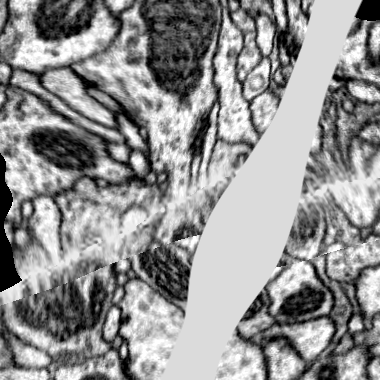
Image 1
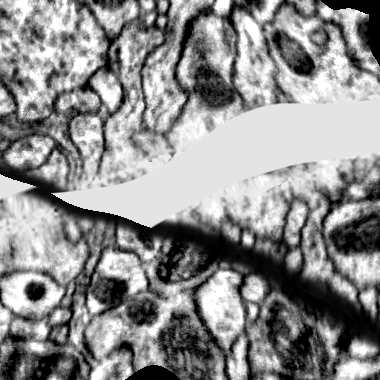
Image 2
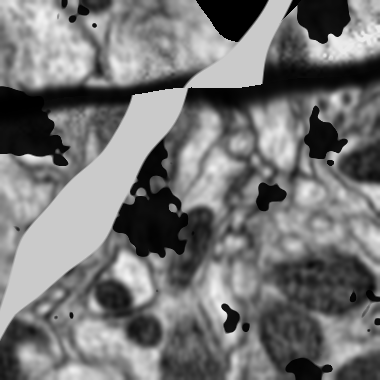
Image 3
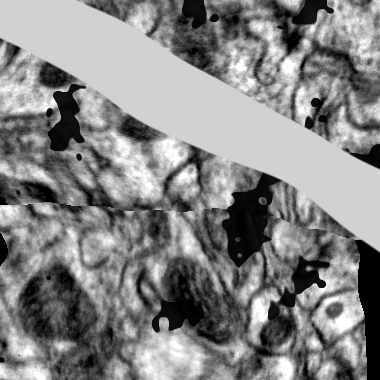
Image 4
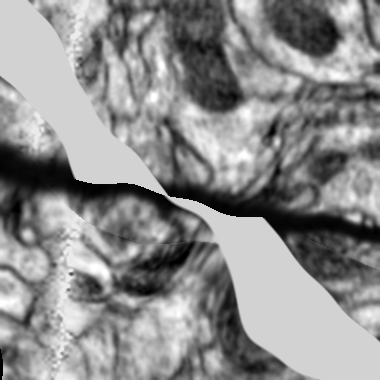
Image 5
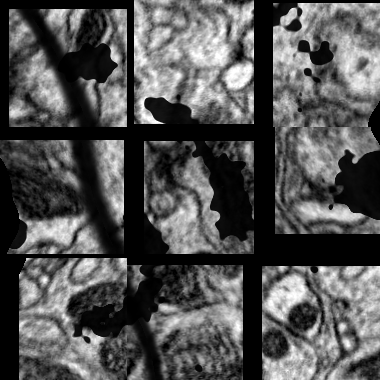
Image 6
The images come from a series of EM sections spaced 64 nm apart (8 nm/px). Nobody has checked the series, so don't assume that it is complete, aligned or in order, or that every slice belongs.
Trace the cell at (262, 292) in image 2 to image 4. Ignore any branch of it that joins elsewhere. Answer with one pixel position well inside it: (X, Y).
(128, 331)

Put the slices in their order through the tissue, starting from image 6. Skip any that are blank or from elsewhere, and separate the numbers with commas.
6, 3, 2, 4, 5, 1

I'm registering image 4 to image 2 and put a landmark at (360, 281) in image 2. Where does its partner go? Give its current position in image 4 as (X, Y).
(0, 226)

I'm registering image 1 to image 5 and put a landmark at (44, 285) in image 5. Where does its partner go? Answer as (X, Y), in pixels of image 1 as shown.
(337, 284)

